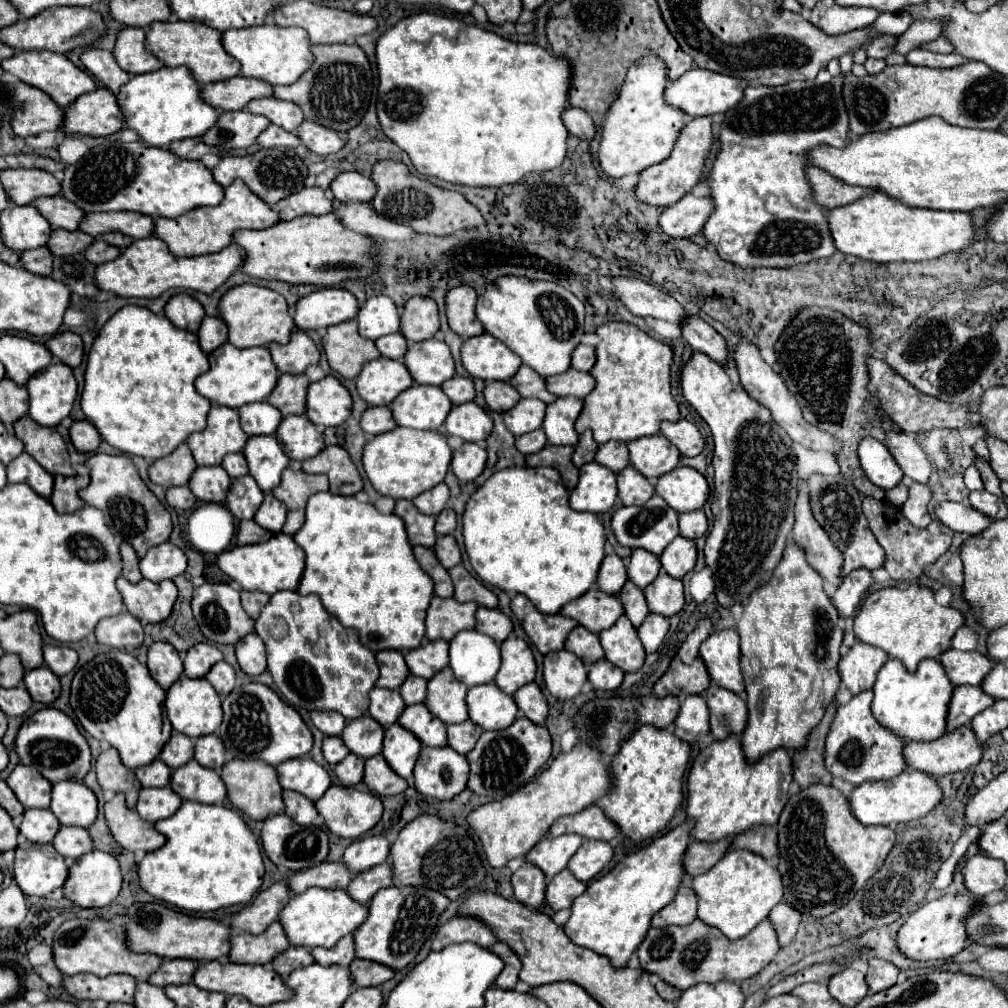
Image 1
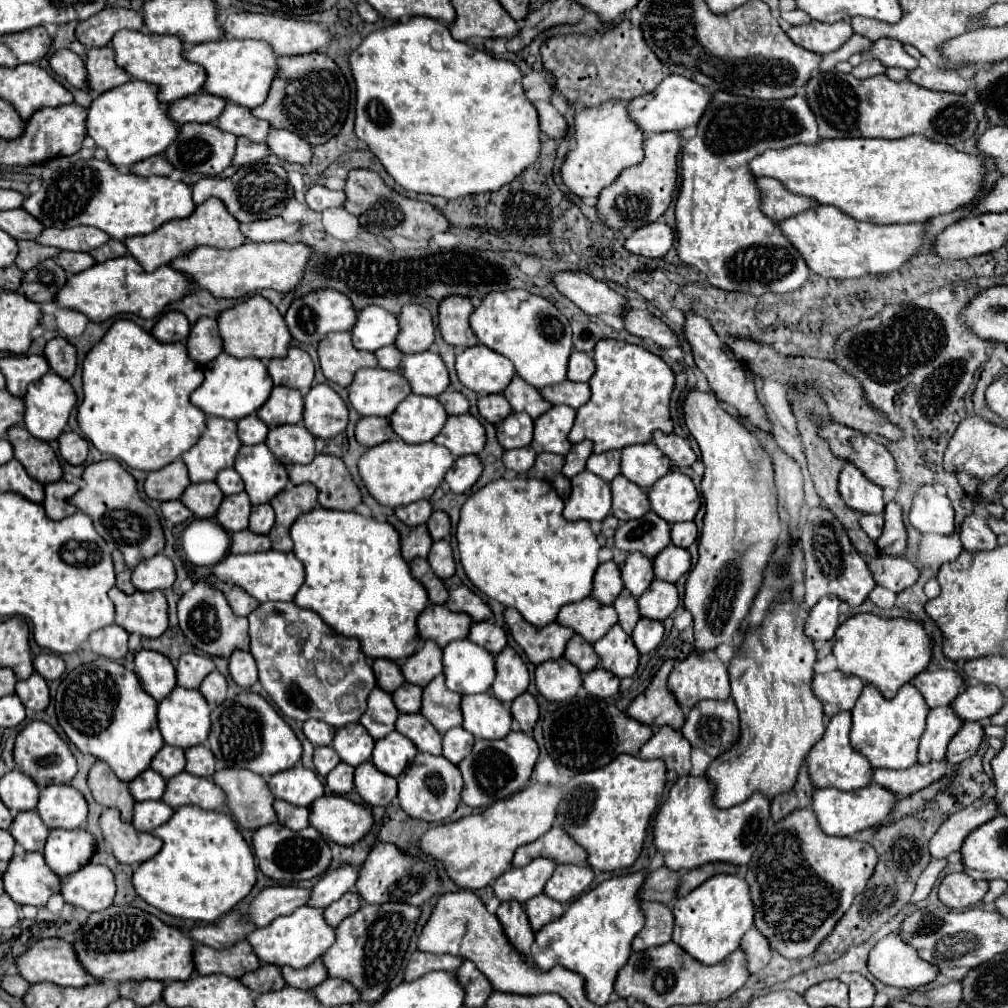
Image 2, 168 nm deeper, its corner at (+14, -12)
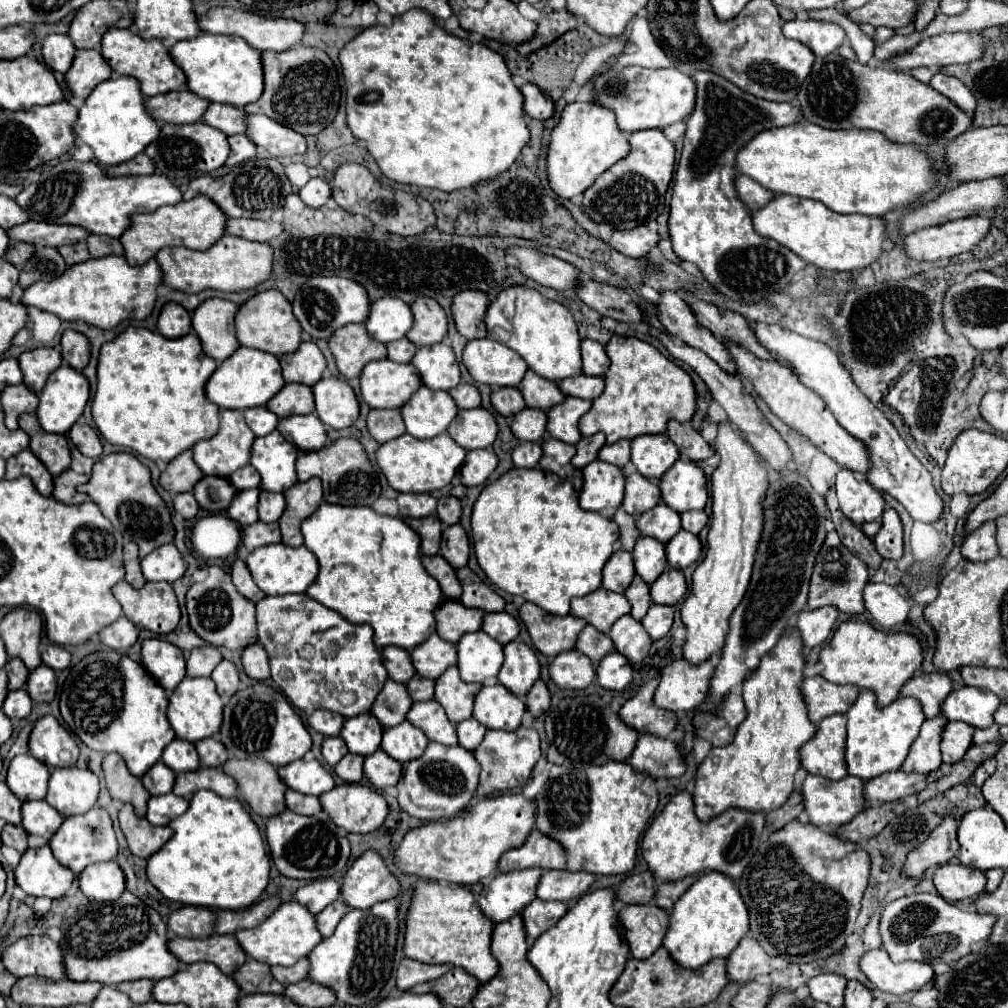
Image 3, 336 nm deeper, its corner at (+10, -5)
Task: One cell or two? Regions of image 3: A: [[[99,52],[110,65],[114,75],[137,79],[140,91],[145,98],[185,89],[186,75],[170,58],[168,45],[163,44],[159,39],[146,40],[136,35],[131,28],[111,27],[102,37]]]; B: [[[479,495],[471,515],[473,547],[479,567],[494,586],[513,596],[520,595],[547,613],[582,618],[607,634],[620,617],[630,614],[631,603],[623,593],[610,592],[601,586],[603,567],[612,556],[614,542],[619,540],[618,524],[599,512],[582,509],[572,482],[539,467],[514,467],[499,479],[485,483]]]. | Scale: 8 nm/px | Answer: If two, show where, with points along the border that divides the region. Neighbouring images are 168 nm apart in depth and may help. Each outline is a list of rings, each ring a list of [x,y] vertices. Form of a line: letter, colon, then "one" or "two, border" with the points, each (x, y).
A: one
B: two, border (601, 586), (583, 596), (576, 596), (570, 602), (569, 613)

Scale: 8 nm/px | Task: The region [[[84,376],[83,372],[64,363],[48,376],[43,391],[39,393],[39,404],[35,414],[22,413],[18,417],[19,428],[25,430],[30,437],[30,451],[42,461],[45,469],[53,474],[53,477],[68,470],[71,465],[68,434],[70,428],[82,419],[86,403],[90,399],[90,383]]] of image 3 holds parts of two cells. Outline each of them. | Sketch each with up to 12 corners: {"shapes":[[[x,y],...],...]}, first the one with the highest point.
{"shapes":[[[83,372],[48,376],[35,411],[47,433],[68,435],[90,399]],[[22,413],[29,449],[57,477],[70,468],[68,435],[47,433]]]}

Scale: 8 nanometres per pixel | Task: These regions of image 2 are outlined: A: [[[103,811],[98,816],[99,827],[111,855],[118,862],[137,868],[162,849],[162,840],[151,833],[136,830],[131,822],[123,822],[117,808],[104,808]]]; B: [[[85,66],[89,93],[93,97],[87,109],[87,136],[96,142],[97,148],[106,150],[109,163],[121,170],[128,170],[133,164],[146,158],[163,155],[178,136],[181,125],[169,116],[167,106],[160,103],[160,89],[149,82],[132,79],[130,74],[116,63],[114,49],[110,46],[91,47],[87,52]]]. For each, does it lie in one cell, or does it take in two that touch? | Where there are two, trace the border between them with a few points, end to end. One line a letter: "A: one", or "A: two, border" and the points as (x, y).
A: one
B: two, border (132, 80), (111, 87), (93, 97)

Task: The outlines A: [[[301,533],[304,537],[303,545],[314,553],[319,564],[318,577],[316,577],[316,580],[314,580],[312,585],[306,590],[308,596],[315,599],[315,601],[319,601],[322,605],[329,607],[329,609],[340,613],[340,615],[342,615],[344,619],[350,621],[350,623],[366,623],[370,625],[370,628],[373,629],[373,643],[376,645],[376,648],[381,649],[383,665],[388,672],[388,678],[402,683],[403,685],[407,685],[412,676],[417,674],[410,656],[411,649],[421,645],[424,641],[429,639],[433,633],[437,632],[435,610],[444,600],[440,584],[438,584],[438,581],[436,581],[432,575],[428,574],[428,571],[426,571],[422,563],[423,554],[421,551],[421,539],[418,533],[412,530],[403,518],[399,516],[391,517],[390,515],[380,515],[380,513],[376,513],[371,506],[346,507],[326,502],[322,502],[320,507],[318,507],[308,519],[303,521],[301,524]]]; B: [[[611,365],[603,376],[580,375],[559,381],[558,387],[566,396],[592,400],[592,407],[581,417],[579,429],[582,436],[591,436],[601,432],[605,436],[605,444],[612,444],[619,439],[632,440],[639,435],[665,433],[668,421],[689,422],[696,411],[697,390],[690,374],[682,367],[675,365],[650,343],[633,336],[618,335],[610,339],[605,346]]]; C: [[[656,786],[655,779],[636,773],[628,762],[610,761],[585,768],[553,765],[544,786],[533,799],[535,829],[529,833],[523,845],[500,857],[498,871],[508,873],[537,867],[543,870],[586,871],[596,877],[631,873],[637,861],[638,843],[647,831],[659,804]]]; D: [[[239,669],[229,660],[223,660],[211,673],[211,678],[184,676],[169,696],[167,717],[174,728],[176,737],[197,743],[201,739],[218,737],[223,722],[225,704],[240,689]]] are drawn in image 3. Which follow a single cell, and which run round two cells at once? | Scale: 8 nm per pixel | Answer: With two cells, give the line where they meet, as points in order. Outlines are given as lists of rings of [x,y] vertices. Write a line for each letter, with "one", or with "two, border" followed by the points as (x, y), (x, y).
A: two, border (381, 650), (385, 646), (394, 645), (401, 646), (409, 652)
B: two, border (603, 376), (603, 390), (592, 400)
C: two, border (535, 829), (553, 839), (561, 847), (565, 856), (565, 868)
D: two, border (211, 678), (218, 695), (225, 703)

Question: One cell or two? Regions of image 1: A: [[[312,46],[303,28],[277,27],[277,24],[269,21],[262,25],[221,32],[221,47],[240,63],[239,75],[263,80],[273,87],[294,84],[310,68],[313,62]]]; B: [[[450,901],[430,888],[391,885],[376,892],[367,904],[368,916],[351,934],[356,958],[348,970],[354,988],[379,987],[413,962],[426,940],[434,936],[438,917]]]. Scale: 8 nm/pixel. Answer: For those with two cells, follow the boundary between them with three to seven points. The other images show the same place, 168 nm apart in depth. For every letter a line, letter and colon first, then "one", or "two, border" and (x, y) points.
A: one
B: two, border (356, 957), (377, 962), (396, 971)

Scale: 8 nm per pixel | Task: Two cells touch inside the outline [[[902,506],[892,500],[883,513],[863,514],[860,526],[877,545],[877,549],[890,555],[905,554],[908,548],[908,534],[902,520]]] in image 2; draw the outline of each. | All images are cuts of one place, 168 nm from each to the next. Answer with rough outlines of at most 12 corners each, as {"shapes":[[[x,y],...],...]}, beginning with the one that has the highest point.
{"shapes":[[[895,500],[885,506],[879,551],[907,552],[908,534],[902,506]],[[883,513],[863,514],[859,523],[876,543],[883,532]]]}

